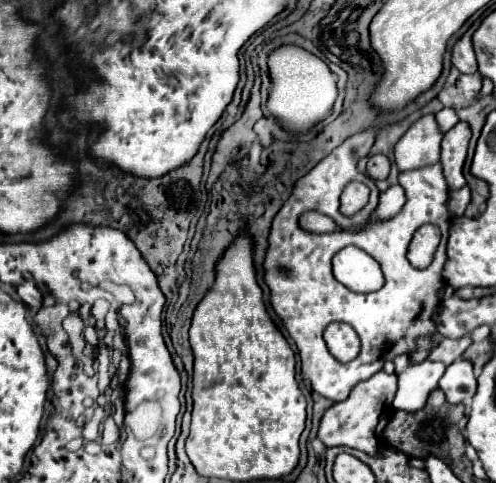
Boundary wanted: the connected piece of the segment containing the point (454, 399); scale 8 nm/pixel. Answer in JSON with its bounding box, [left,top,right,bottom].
[439,359,477,403]

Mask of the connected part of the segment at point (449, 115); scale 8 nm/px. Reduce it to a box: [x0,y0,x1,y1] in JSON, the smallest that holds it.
[435,109,459,133]

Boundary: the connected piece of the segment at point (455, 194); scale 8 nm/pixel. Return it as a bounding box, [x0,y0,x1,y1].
[447,187,471,215]

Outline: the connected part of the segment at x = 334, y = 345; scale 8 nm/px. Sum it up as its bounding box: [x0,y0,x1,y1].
[325,323,361,361]

